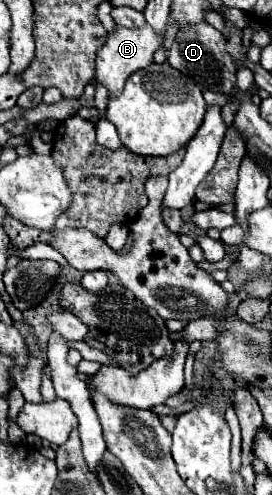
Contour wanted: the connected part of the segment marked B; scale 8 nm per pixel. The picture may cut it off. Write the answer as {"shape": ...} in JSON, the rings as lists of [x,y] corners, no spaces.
{"shape":[[[145,23],[143,27],[133,27],[133,29],[117,27],[113,33],[109,33],[107,43],[99,49],[97,73],[95,73],[93,83],[105,85],[111,97],[117,95],[131,73],[145,69],[147,65],[153,63],[153,53],[163,45],[163,41],[165,41],[165,31],[155,31],[149,23]]]}

